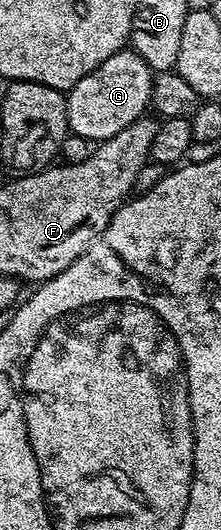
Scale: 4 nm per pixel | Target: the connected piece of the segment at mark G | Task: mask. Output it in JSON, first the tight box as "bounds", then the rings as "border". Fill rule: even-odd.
{"bounds":[66,49,155,141],"border":[[[133,49],[112,53],[92,73],[80,77],[66,95],[66,125],[71,135],[87,141],[105,141],[116,137],[120,129],[128,129],[147,114],[154,98],[155,72]]]}

